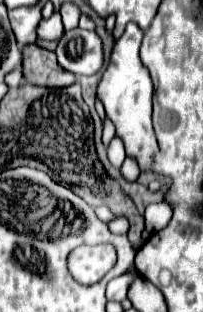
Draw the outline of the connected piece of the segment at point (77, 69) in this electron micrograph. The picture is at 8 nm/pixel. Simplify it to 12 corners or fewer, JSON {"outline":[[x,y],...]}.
{"outline":[[75,27],[57,43],[59,65],[75,75],[103,67],[103,41]]}

